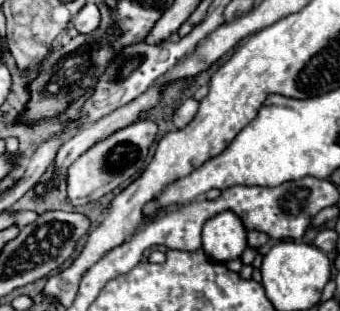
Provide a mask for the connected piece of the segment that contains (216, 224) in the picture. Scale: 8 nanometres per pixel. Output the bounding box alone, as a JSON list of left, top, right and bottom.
[201,212,247,262]

